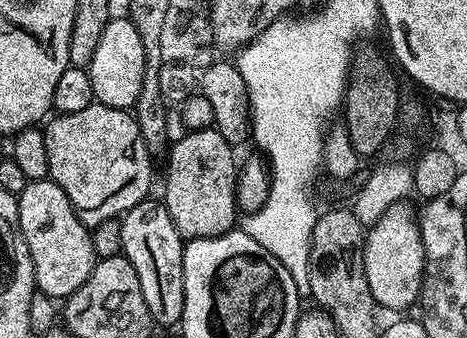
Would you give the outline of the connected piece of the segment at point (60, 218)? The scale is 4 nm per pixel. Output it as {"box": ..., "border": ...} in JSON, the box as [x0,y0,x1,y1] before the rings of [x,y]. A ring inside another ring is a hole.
{"box":[17,178,97,298],"border":[[[50,178],[30,181],[25,186],[25,190],[21,190],[17,199],[19,202],[19,225],[33,262],[36,289],[52,298],[72,296],[89,278],[97,259],[94,246],[91,244],[92,233],[89,231],[88,225],[79,221],[79,216],[73,210],[65,190],[61,190],[61,186],[57,186]]]}

